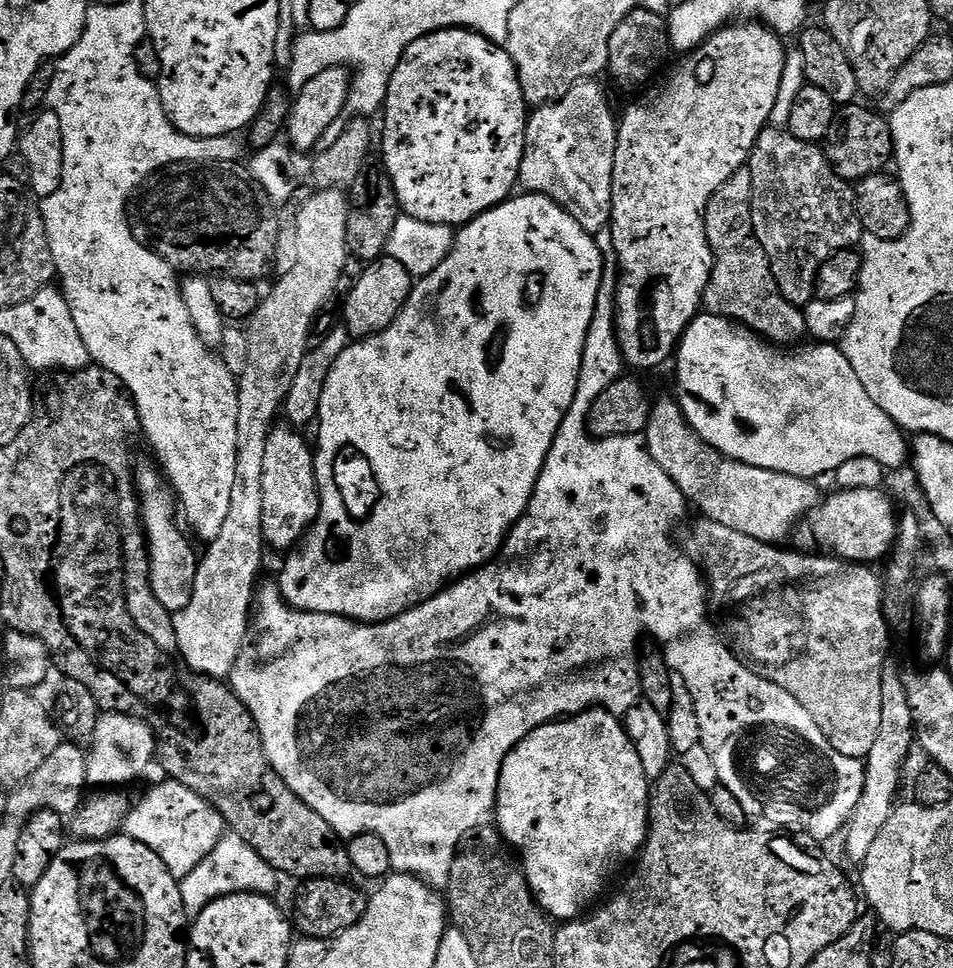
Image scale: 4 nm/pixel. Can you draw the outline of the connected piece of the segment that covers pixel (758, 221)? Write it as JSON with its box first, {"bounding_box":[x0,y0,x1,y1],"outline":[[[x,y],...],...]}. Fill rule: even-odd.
{"bounding_box":[747,126,862,310],"outline":[[[773,126],[760,133],[749,153],[747,172],[750,178],[748,193],[751,225],[754,226],[755,237],[758,238],[762,250],[766,250],[766,258],[770,262],[770,270],[774,274],[774,282],[778,282],[782,298],[803,310],[816,295],[816,271],[834,254],[855,249],[861,243],[862,229],[856,213],[853,185],[843,180],[829,166],[823,151],[817,145],[802,142],[791,136],[787,130]]]}

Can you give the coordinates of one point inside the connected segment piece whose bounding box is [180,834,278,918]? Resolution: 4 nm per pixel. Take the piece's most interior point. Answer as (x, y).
(233, 866)

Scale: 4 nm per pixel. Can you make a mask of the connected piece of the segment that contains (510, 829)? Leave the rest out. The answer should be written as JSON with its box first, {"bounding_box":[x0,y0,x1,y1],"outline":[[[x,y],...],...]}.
{"bounding_box":[494,708,649,922],"outline":[[[588,708],[577,716],[543,724],[508,752],[496,791],[494,824],[504,843],[518,853],[536,903],[553,921],[567,922],[583,917],[607,890],[608,879],[627,860],[637,859],[648,840],[649,799],[648,775],[642,770],[642,758],[638,758],[621,717],[604,708]]]}

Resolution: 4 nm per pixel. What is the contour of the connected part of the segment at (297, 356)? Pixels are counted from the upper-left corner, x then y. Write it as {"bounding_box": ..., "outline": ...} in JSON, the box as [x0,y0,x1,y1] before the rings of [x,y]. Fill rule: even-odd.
{"bounding_box":[171,188,350,677],"outline":[[[325,188],[313,193],[312,197],[309,195],[305,199],[298,214],[298,262],[294,270],[277,279],[277,284],[269,290],[265,300],[259,301],[246,324],[250,354],[246,370],[238,378],[238,466],[234,474],[234,490],[230,494],[230,511],[226,514],[226,522],[220,533],[207,545],[208,553],[205,556],[203,553],[197,563],[190,606],[171,617],[172,632],[176,635],[183,663],[201,676],[231,677],[236,660],[249,639],[250,613],[254,608],[254,589],[258,584],[256,575],[260,572],[260,563],[266,553],[262,530],[262,462],[266,462],[266,442],[281,415],[286,394],[290,394],[290,382],[294,382],[294,374],[298,374],[298,366],[302,366],[302,358],[308,353],[308,335],[312,332],[312,323],[323,310],[324,303],[335,294],[344,276],[344,267],[350,261],[346,242],[349,197],[339,188]]]}

